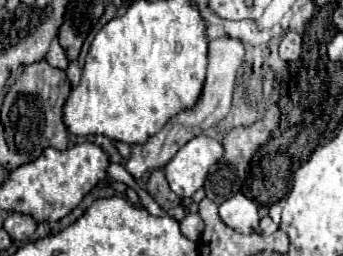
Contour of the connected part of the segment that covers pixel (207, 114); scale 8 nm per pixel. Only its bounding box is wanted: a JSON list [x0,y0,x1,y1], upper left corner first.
[126,36,244,182]

